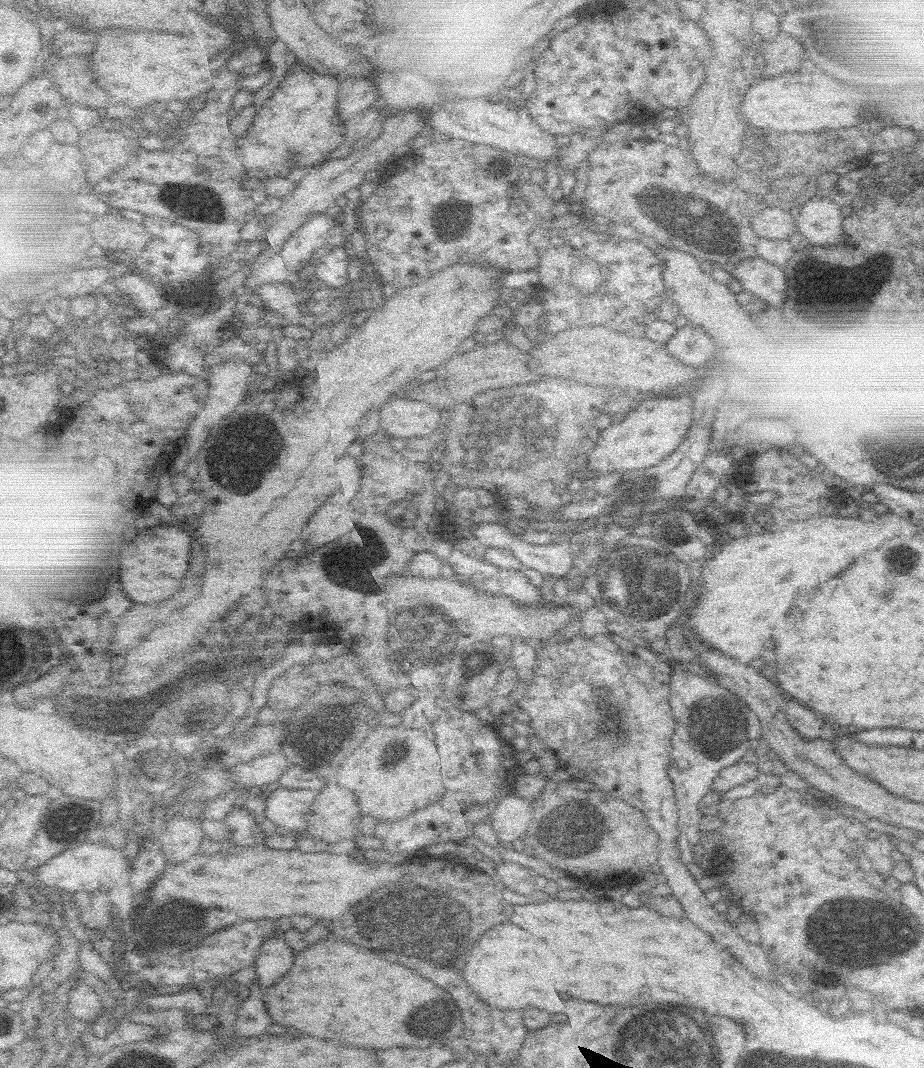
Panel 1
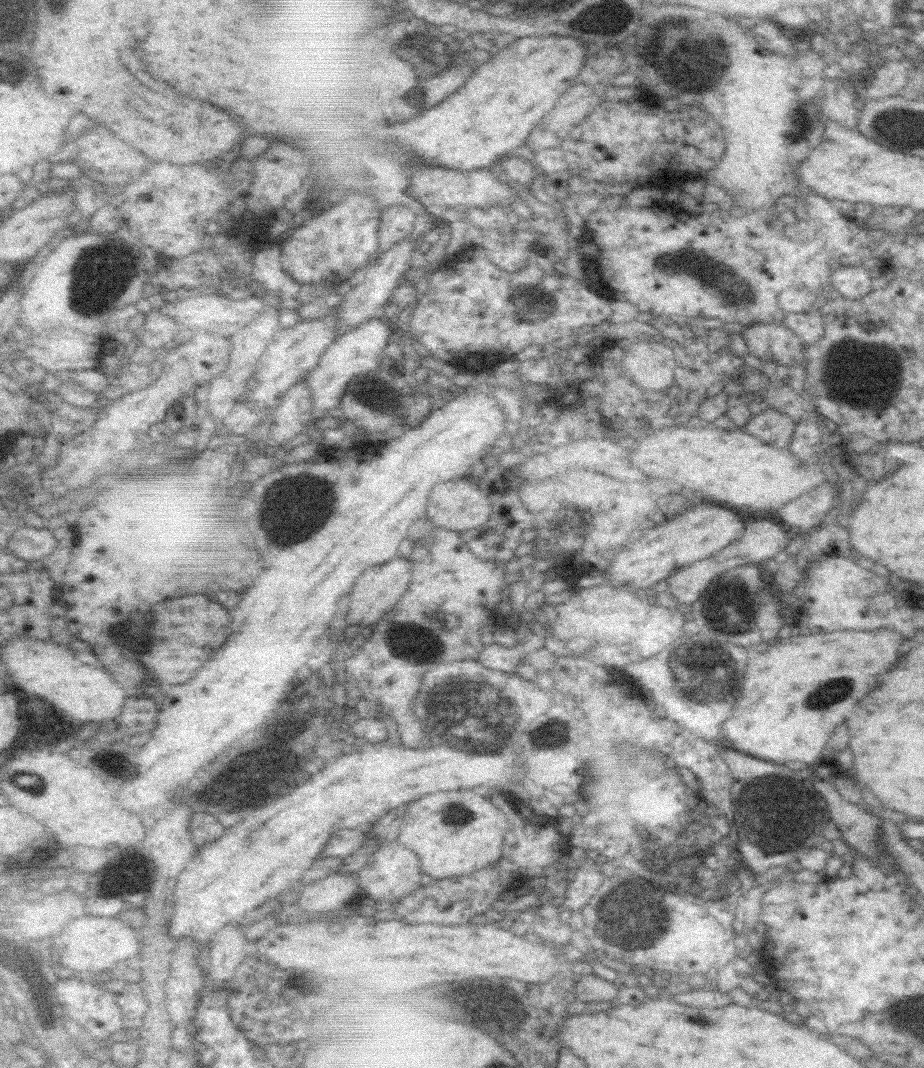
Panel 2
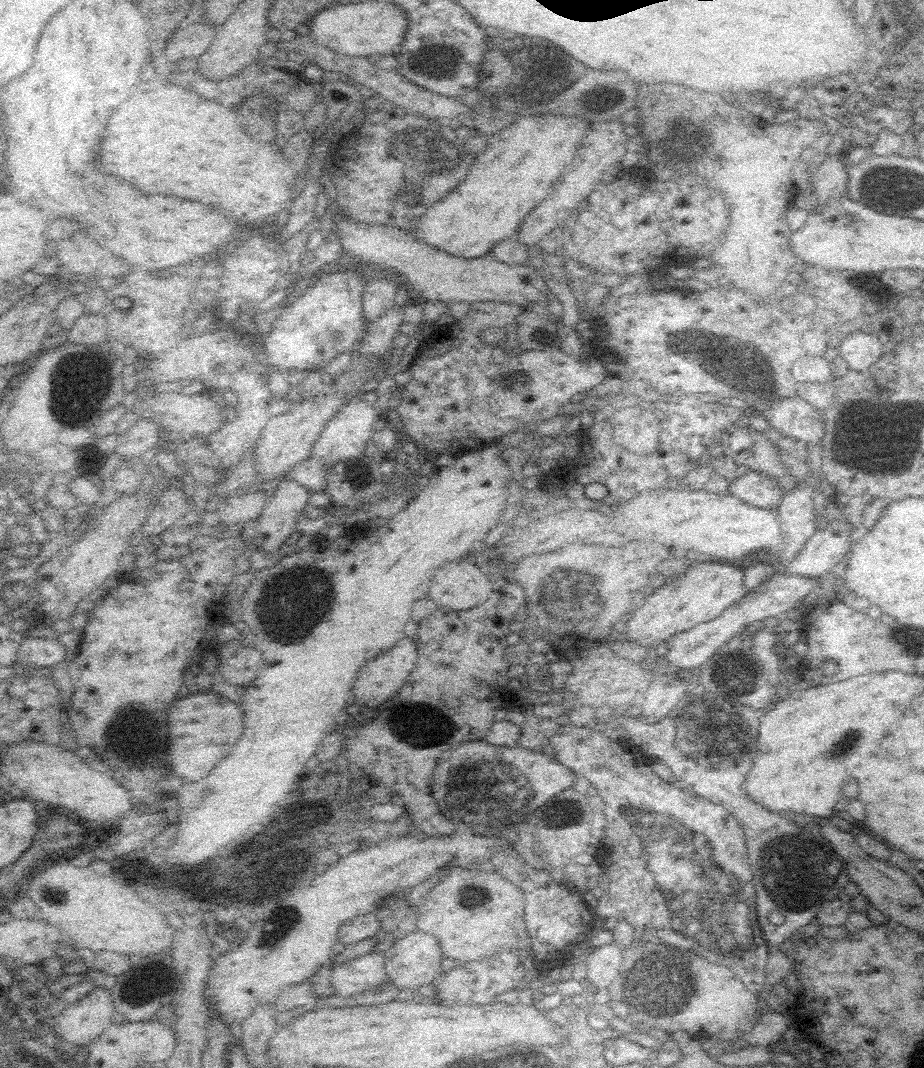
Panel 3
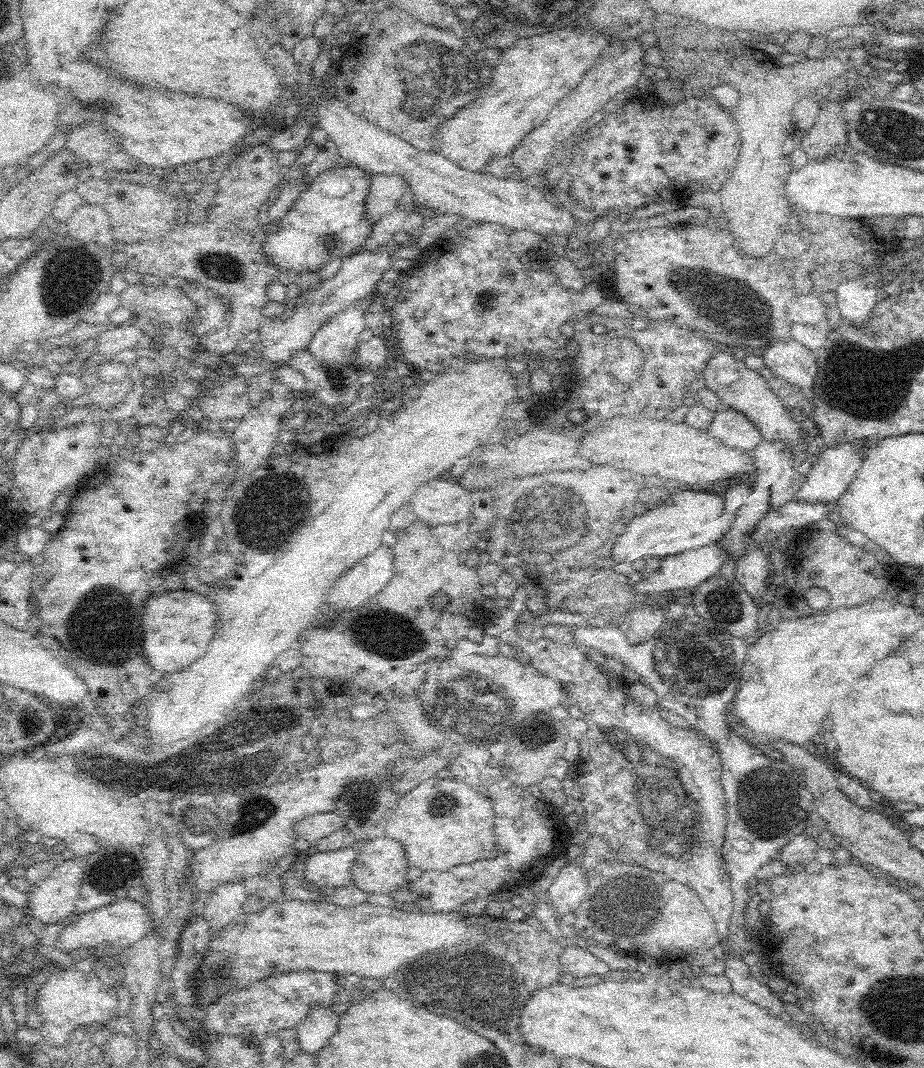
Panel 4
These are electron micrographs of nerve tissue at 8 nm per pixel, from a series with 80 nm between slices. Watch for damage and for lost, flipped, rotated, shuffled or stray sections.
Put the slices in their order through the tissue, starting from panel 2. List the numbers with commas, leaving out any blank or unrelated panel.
2, 3, 4, 1

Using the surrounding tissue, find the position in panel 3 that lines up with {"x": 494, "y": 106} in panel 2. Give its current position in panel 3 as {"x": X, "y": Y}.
{"x": 491, "y": 198}

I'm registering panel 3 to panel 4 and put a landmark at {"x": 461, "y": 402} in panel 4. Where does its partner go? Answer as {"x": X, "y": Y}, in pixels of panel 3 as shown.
{"x": 474, "y": 484}

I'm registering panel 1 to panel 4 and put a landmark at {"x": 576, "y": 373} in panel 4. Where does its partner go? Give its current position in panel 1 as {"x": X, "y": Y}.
{"x": 540, "y": 288}

